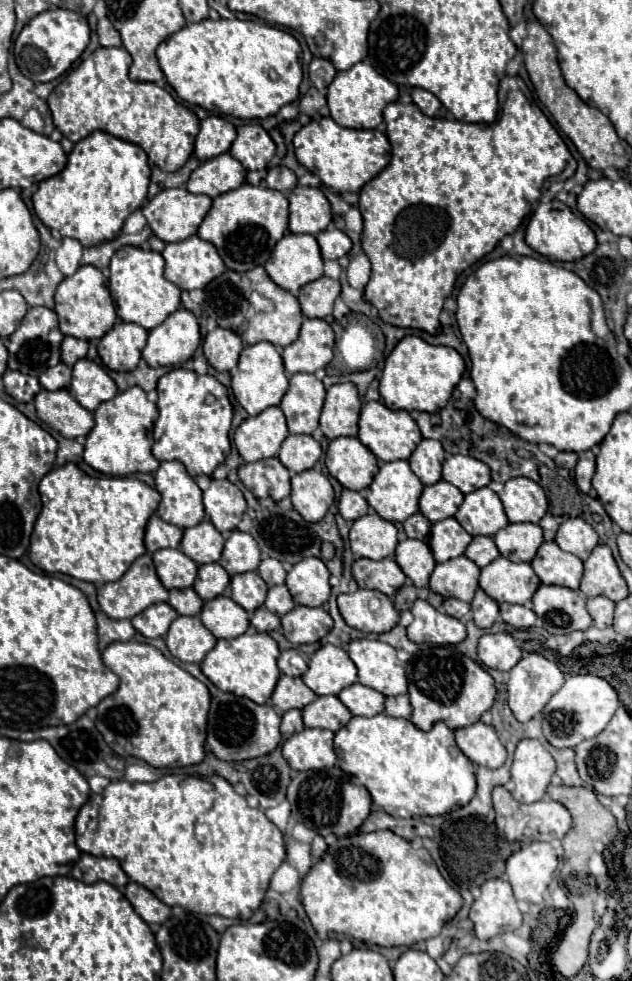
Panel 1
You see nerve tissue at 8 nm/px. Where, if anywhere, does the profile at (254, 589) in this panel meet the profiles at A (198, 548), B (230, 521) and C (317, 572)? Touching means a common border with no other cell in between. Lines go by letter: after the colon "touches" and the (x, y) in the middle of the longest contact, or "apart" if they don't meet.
A: apart
B: apart
C: apart

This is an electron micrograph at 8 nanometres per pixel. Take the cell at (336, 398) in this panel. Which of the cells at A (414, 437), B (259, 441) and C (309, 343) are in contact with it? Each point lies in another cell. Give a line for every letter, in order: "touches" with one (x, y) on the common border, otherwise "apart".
A: touches (358, 419)
B: apart
C: apart

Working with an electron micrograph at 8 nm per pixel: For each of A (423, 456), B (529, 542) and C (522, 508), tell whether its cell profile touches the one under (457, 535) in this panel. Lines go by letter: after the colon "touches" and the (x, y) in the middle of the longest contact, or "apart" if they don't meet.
A: apart
B: apart
C: apart

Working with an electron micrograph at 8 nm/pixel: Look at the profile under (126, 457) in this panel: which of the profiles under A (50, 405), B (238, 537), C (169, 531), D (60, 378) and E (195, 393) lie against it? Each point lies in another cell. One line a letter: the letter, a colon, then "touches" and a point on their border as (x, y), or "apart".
A: touches (93, 424)
B: apart
C: apart
D: apart
E: touches (152, 434)

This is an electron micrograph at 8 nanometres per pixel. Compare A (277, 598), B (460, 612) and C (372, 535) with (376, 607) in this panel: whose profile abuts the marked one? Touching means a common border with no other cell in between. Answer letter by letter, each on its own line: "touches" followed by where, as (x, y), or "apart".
A: apart
B: apart
C: apart

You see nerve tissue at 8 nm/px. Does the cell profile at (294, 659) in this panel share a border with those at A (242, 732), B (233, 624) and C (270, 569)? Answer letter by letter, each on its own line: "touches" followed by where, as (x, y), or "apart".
A: apart
B: apart
C: apart

